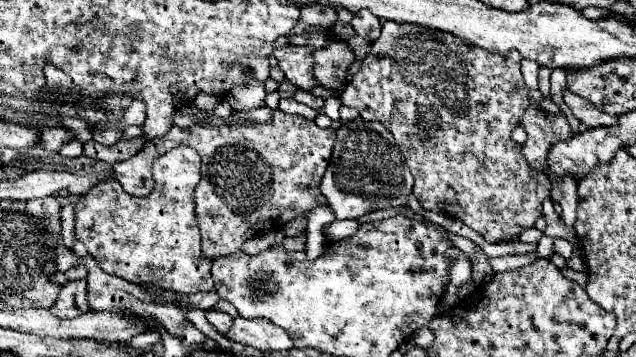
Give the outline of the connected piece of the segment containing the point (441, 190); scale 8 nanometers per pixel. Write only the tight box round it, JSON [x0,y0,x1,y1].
[340,21,550,243]

